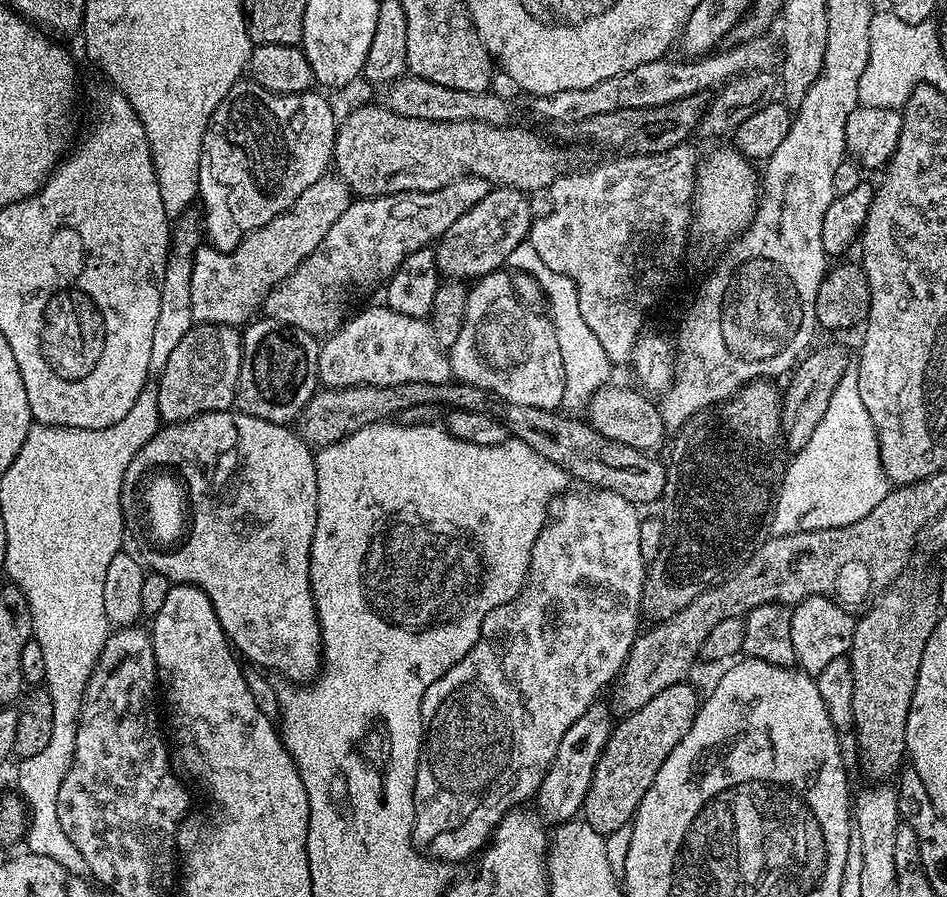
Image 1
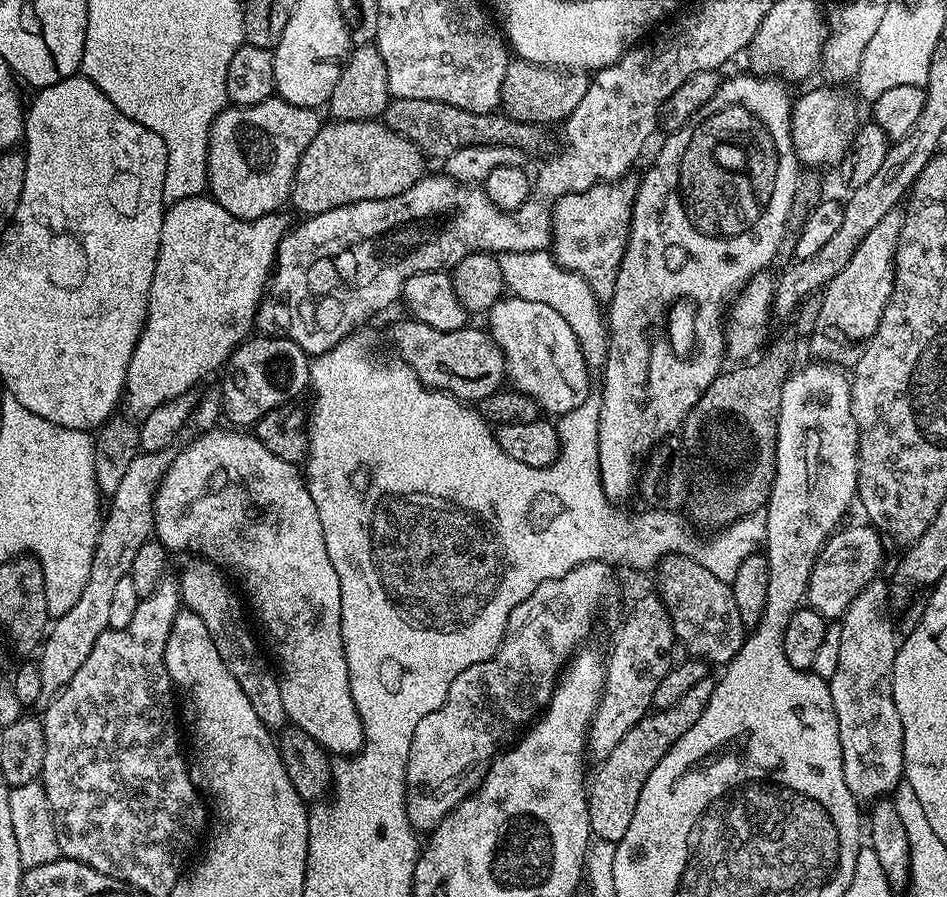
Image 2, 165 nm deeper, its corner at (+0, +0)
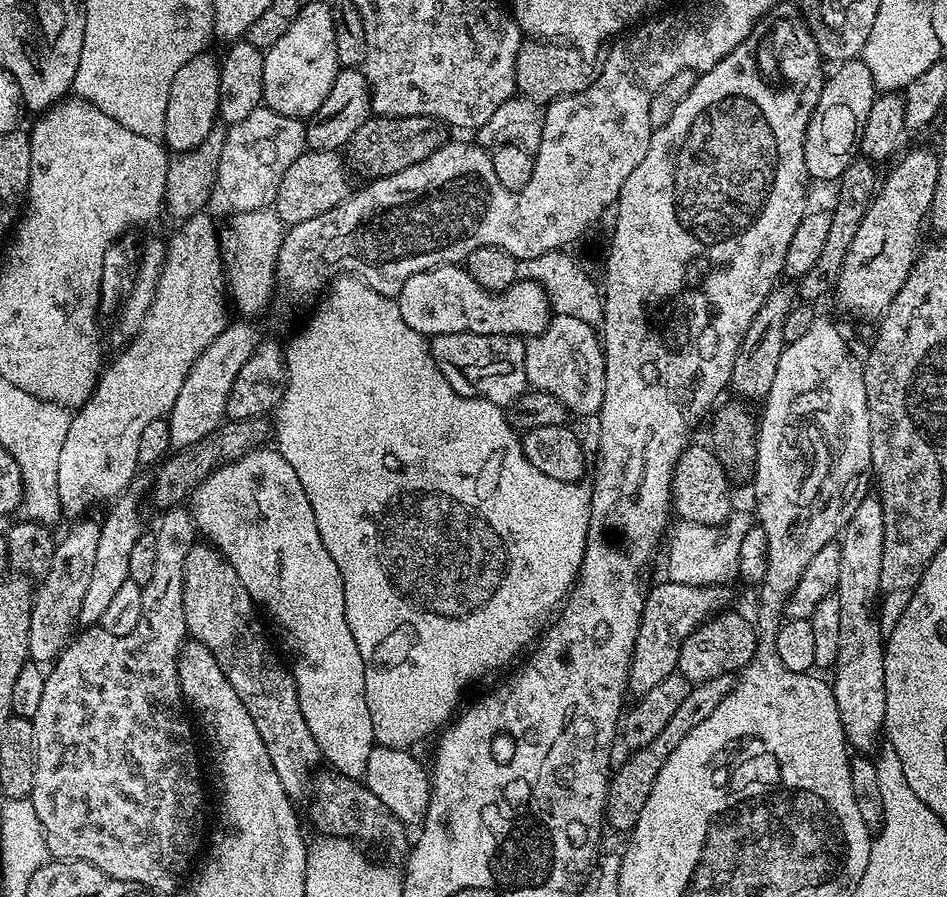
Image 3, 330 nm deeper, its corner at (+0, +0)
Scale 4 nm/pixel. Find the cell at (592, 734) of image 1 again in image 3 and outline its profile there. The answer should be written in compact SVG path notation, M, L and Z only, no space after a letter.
M664 580L658 585L655 583L649 589L628 671L628 692L634 694L633 697L644 696L653 686L658 686L662 678L677 671L683 642L709 617L725 611L731 605L728 604L732 600L730 589L732 588L725 584L692 586L671 580Z

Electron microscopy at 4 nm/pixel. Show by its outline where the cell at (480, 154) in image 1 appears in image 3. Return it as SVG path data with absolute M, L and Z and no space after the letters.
M305 150L301 156L290 162L290 170L278 182L278 194L274 201L274 211L281 224L291 226L310 222L326 210L334 210L343 200L348 199L354 185L348 181L350 168L339 151Z

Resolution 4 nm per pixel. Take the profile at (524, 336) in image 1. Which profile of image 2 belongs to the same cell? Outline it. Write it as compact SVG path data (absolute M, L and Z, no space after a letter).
M505 294L486 314L486 331L492 337L493 342L500 347L500 353L504 355L504 367L507 379L515 391L536 400L545 413L559 418L572 412L590 395L588 389L588 368L590 362L582 354L582 346L578 338L574 338L574 330L570 328L566 319L562 318L553 307L545 303L528 302L516 295Z

